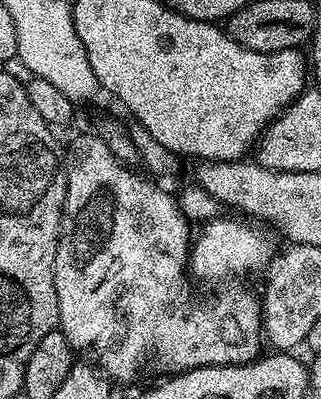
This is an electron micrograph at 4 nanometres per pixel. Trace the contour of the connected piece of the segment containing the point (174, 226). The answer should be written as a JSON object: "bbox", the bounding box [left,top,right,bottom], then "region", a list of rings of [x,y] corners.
{"bbox":[55,133,265,383],"region":[[[91,133],[91,135],[79,135],[71,144],[66,144],[65,147],[65,166],[67,168],[67,200],[63,206],[63,226],[61,228],[61,234],[59,236],[59,248],[55,254],[55,288],[57,289],[57,309],[59,310],[59,327],[62,330],[63,336],[65,336],[69,342],[71,342],[72,348],[76,352],[91,350],[95,357],[93,357],[94,362],[97,364],[99,371],[107,377],[107,379],[114,381],[116,383],[131,383],[139,375],[139,370],[146,365],[150,359],[155,359],[155,363],[160,367],[161,370],[167,371],[163,373],[178,373],[180,371],[192,371],[195,367],[228,367],[231,363],[251,363],[255,359],[260,358],[261,352],[265,347],[265,334],[263,327],[263,305],[260,296],[254,295],[251,291],[223,291],[220,293],[216,299],[207,299],[204,303],[198,303],[195,300],[195,291],[191,288],[191,283],[193,284],[192,276],[189,274],[189,256],[191,253],[191,245],[193,242],[193,227],[189,222],[186,215],[183,214],[183,210],[179,207],[179,200],[173,194],[170,195],[163,187],[158,187],[156,180],[154,178],[148,177],[146,174],[138,175],[140,172],[138,170],[129,168],[126,164],[122,163],[113,157],[113,153],[109,153],[109,145],[105,145],[105,141],[99,139],[98,134]]]}

